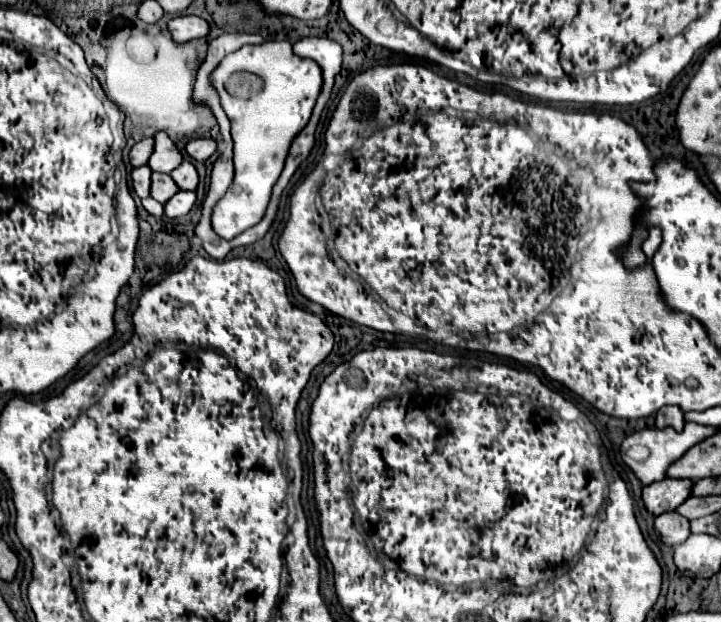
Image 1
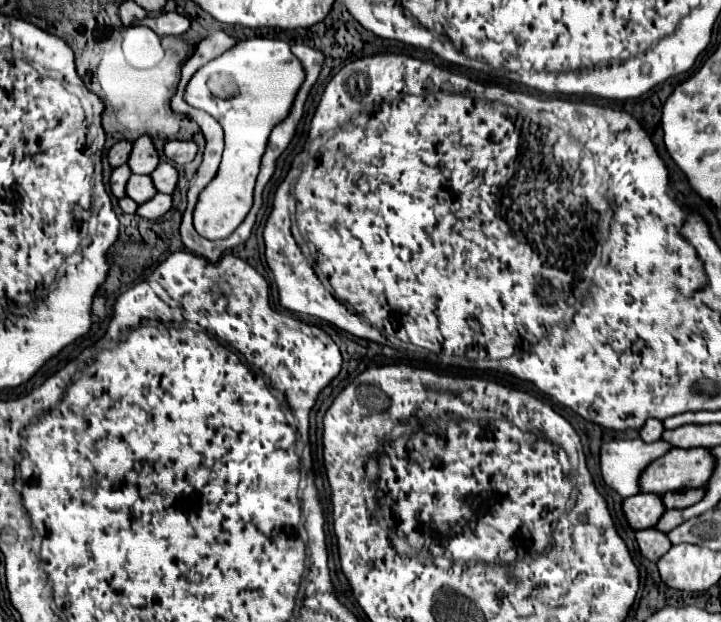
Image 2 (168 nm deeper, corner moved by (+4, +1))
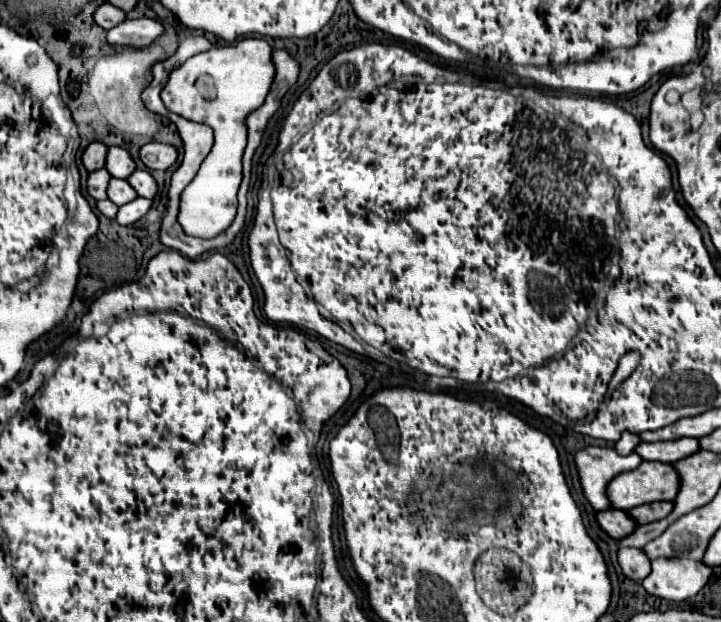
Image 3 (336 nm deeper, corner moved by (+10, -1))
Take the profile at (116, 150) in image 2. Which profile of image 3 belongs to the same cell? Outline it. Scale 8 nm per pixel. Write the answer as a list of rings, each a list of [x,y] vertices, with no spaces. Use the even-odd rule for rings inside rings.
[[[92,142],[84,154],[82,154],[82,162],[86,166],[88,172],[94,172],[94,170],[100,170],[106,166],[106,154],[108,154],[108,146],[102,144],[102,142]]]

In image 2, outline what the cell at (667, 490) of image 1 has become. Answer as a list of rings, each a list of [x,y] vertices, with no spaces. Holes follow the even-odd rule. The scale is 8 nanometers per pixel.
[[[636,494],[622,500],[622,512],[632,530],[652,528],[664,514],[664,504],[656,494]]]

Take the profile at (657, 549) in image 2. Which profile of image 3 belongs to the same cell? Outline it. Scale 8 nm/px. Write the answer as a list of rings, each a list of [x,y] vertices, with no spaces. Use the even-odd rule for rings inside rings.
[[[622,548],[618,552],[618,562],[622,572],[632,580],[644,580],[650,574],[650,558],[644,550]]]

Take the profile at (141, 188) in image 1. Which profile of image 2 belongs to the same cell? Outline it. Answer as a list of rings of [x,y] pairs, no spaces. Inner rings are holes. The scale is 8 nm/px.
[[[126,164],[112,170],[112,174],[110,174],[110,192],[112,192],[112,196],[124,198],[124,188],[126,188],[128,178],[130,178],[130,168]]]

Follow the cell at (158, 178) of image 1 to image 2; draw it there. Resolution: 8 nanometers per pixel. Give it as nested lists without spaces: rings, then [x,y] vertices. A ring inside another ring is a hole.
[[[132,174],[130,180],[126,182],[126,196],[132,198],[136,204],[142,204],[142,202],[150,200],[154,194],[156,194],[156,188],[154,188],[150,176]]]

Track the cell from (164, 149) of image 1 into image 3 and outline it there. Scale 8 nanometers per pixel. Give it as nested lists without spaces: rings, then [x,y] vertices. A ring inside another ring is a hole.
[[[112,146],[108,150],[108,160],[106,160],[106,170],[114,178],[128,178],[136,170],[136,162],[132,160],[130,152],[120,146]]]

